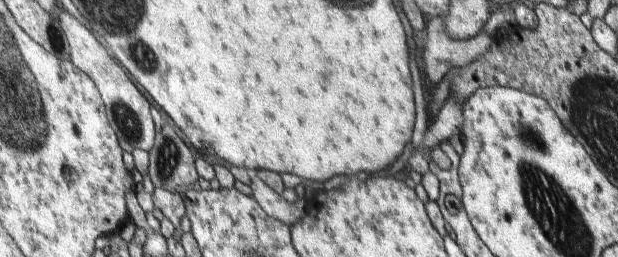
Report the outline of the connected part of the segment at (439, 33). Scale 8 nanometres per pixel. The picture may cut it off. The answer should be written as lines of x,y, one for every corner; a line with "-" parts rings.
431,17
427,21
427,40
424,45
422,55
424,71
428,79
435,85
438,82
442,82
442,78
452,70
452,68
458,68
463,66
470,66
472,62
476,62
480,56
486,56
490,46
496,42
495,34
488,35
485,32
477,34
475,37
466,38
452,38
446,34
446,24
441,17

